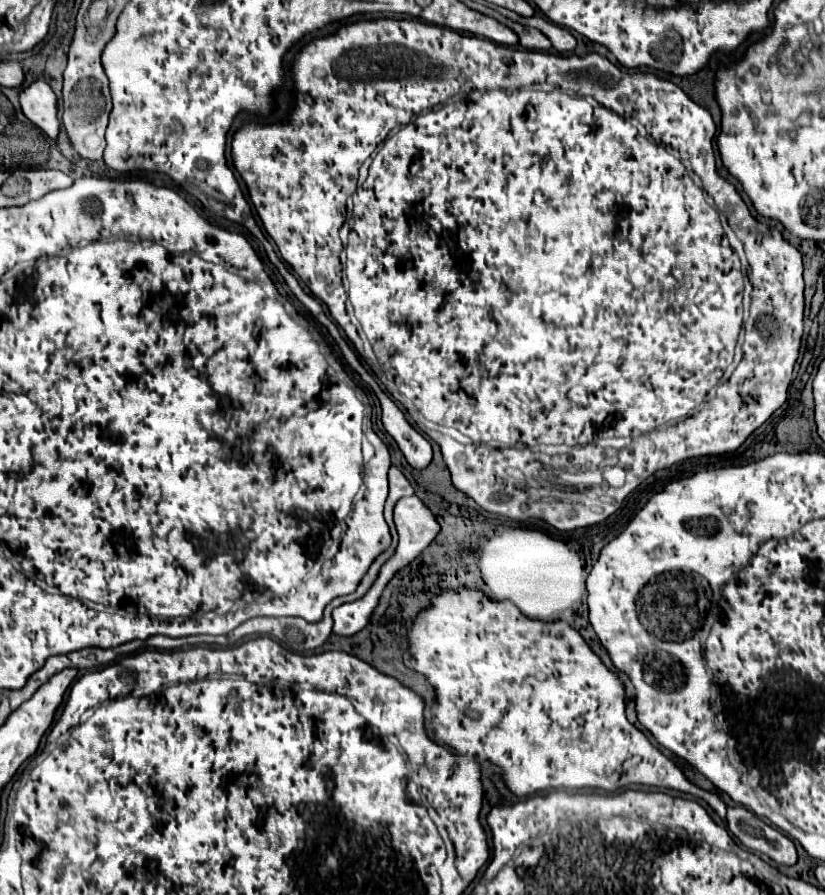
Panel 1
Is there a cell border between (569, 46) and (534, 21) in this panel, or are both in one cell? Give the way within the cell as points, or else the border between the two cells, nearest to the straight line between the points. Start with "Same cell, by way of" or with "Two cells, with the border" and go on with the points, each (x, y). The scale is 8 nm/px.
Same cell, by way of (552, 32)

